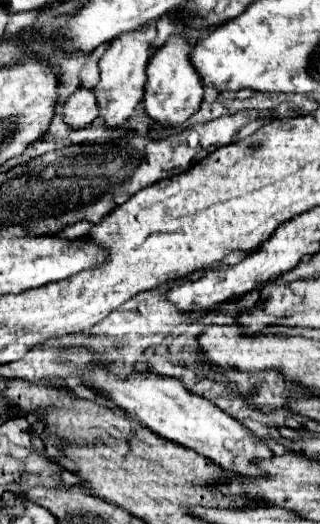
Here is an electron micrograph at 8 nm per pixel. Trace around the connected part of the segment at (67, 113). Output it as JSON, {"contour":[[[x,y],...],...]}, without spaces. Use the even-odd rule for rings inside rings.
{"contour":[[[78,88],[64,104],[62,110],[62,118],[64,122],[74,128],[86,128],[88,124],[92,124],[98,118],[98,110],[96,110],[96,98],[92,94],[92,90],[86,88]]]}

